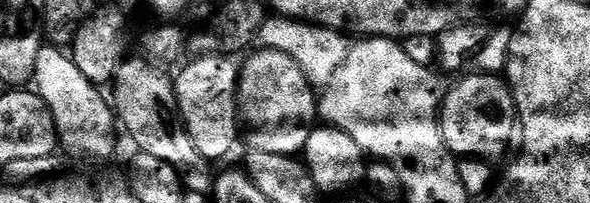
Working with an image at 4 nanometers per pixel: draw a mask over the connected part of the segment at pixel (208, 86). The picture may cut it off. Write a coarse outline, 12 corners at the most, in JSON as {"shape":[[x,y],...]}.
{"shape":[[221,53],[175,75],[177,110],[206,161],[231,154],[239,127],[209,127],[239,103],[239,67]]}

